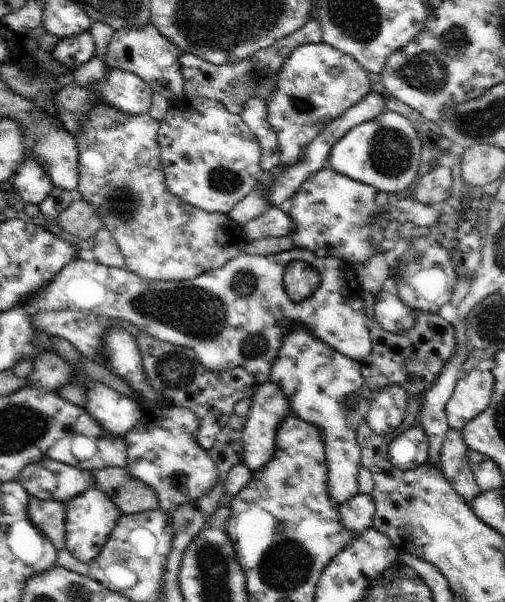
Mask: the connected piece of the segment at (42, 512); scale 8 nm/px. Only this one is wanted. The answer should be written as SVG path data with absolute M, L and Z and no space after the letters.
M31 497L28 514L32 522L50 539L57 551L65 548L67 505L60 501L43 501Z

